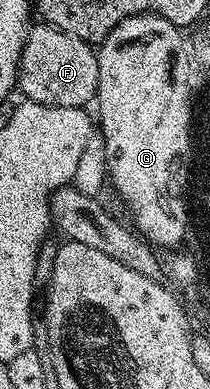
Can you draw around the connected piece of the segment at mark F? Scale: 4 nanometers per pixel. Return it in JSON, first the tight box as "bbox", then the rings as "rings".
{"bbox":[17,24,99,109],"rings":[[[34,24],[23,47],[17,84],[20,96],[35,103],[72,109],[88,106],[88,101],[90,104],[96,98],[99,87],[97,49],[83,38],[62,33],[53,25]]]}

